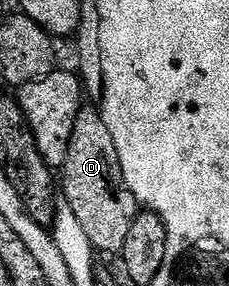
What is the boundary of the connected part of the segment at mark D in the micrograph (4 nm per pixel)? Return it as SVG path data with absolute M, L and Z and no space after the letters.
M83 107L77 113L67 159L59 169L59 189L79 219L80 226L86 231L94 250L98 254L120 254L123 243L127 241L127 231L131 231L131 223L138 215L139 206L133 197L123 195L115 143L111 139L111 133L107 131L105 120L96 108Z

